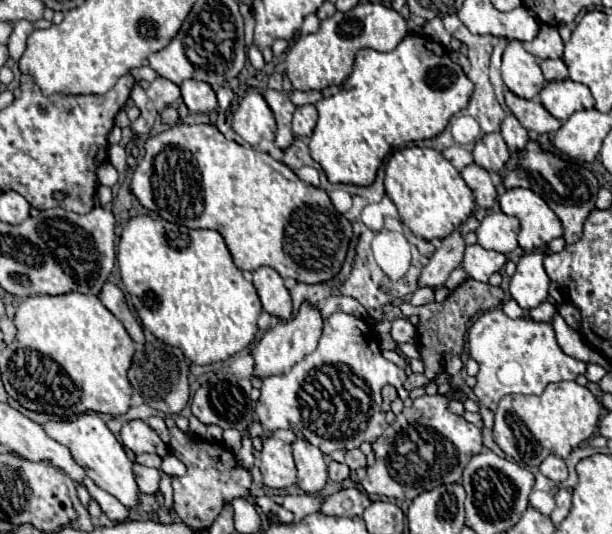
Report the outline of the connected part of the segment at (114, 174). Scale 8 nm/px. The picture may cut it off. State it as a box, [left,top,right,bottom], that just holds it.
[96,161,118,187]

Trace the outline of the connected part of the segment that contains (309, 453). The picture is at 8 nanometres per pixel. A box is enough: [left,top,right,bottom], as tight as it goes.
[292,439,328,495]

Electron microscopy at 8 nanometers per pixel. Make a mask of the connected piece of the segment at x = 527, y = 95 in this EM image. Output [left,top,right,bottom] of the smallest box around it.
[500,39,546,99]

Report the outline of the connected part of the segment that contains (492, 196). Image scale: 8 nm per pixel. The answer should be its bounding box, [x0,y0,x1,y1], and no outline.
[462,165,496,209]

